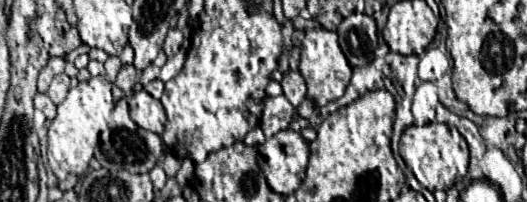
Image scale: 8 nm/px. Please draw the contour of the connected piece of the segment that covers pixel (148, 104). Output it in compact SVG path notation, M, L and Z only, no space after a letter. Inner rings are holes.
M142 89L134 91L128 103L130 103L130 117L138 127L162 135L166 125L166 111L158 99L150 97L150 93Z

